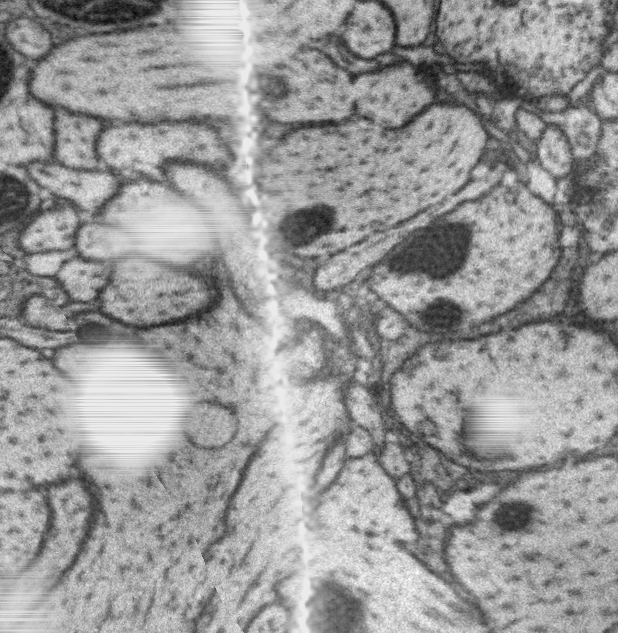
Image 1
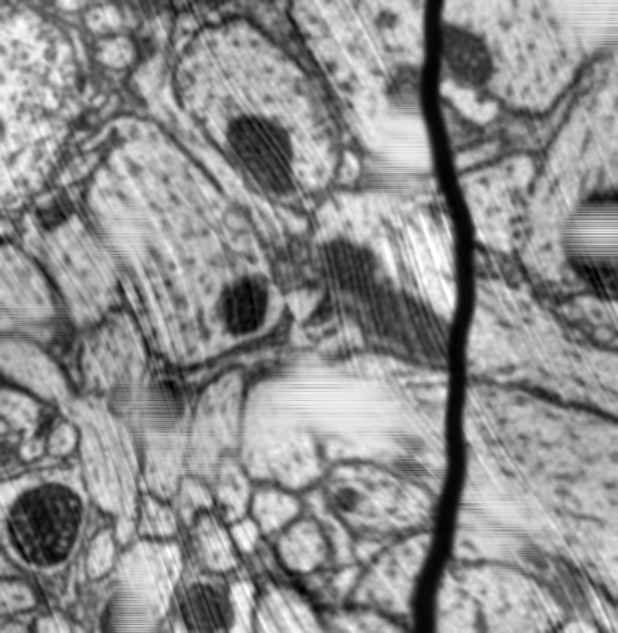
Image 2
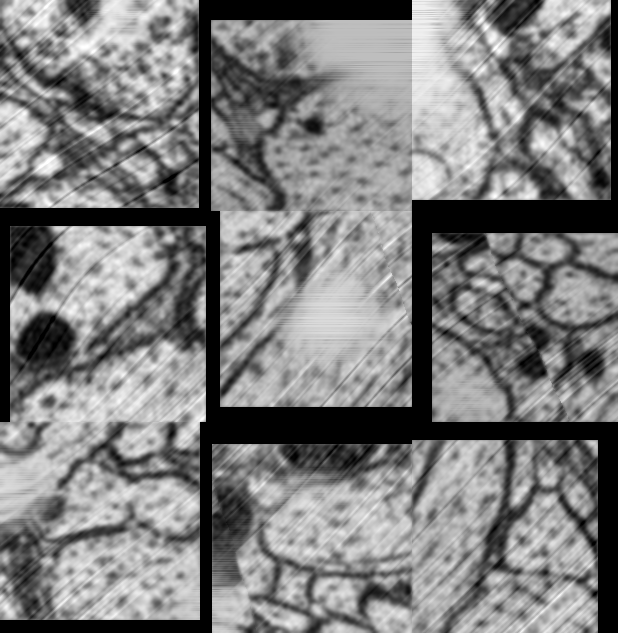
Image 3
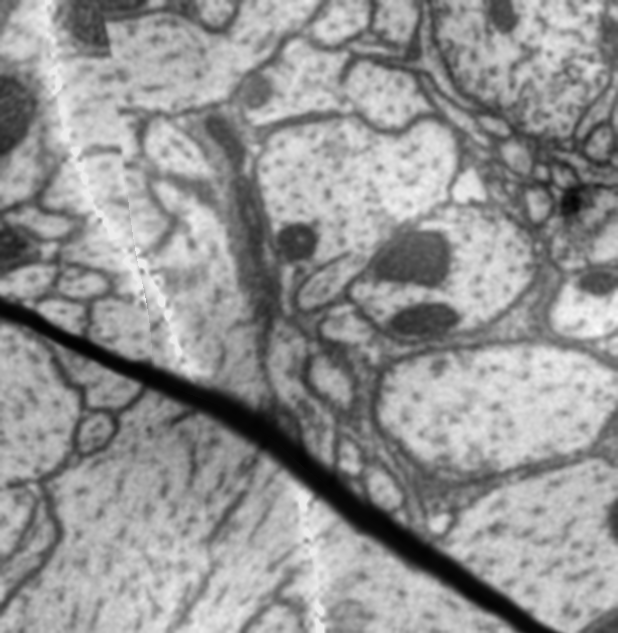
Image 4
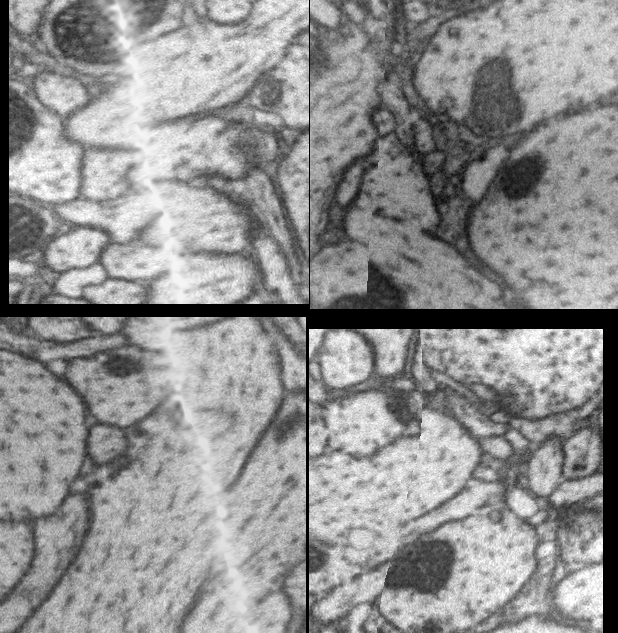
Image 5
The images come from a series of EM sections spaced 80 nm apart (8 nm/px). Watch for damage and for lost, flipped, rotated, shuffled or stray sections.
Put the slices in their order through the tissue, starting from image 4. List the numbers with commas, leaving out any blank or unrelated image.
4, 3, 1, 5, 2

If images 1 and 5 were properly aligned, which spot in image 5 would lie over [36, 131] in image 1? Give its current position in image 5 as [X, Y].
[54, 174]

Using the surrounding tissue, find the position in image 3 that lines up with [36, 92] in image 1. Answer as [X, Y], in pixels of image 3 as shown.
[273, 544]

